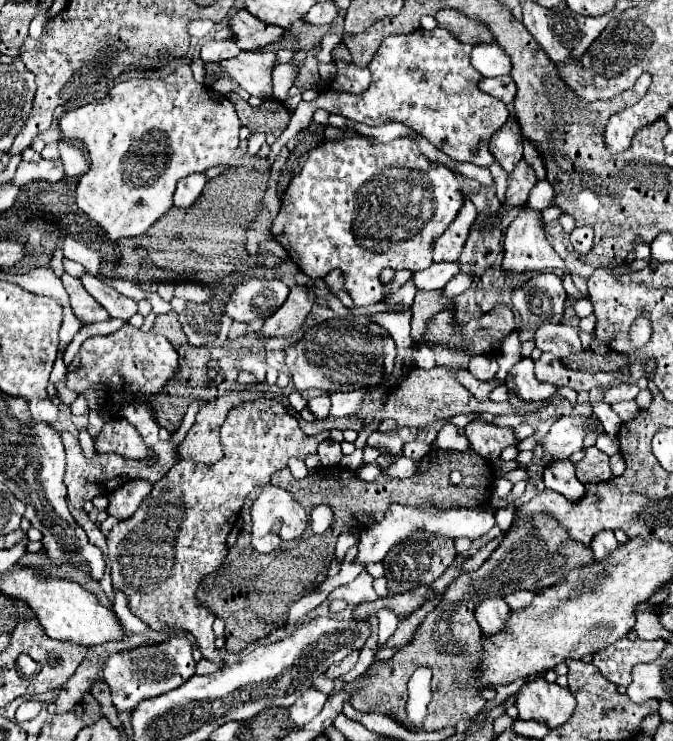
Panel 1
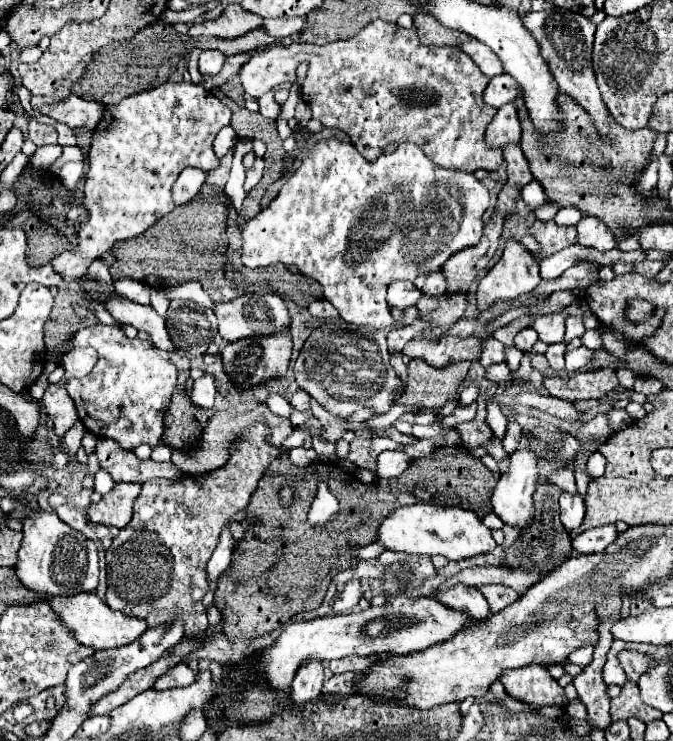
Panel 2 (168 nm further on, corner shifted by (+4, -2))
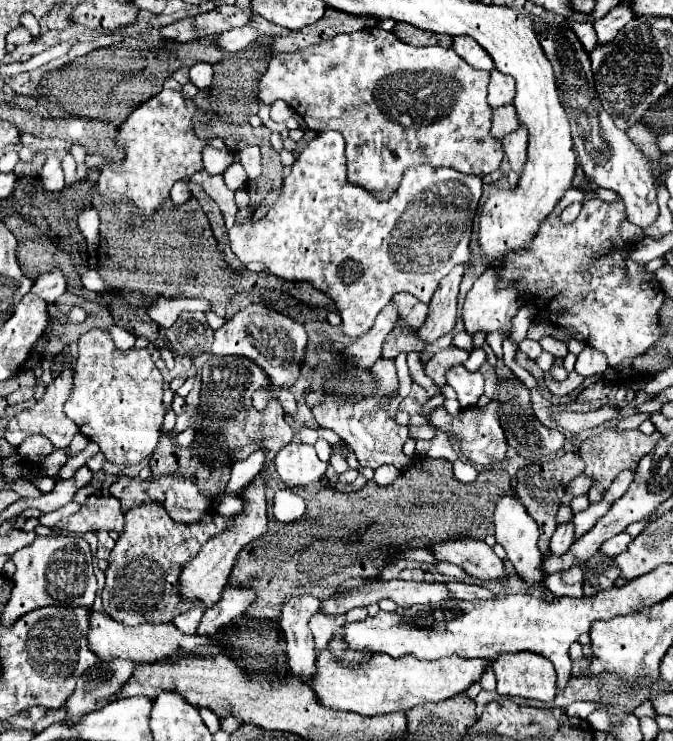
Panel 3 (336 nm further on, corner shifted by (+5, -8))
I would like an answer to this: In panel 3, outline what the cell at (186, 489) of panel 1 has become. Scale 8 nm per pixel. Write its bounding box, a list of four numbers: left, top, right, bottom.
[101,501,235,625]

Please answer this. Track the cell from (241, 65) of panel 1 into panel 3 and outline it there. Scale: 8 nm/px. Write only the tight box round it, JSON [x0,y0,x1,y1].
[259,27,501,197]

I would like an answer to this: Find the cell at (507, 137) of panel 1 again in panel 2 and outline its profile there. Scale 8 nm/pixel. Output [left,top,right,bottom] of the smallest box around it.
[486,103,520,147]

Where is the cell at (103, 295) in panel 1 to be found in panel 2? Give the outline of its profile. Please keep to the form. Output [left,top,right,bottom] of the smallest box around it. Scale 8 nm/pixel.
[104,297,174,351]

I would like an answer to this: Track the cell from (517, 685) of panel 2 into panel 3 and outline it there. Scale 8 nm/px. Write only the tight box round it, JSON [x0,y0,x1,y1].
[493,653,557,703]

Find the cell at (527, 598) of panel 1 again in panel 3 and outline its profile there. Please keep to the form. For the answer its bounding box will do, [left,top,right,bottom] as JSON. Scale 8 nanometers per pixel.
[447,581,495,601]

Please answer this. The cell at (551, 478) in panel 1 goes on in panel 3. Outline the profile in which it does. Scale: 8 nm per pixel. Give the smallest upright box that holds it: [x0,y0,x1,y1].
[549,521,575,555]

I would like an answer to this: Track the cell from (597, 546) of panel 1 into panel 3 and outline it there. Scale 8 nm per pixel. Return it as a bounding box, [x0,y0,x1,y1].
[601,533,633,555]

